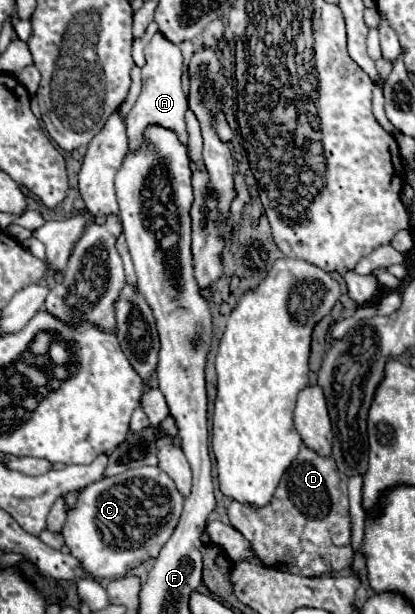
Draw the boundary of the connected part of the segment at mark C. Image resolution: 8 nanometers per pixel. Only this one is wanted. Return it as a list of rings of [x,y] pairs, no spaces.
[[[139,466],[85,486],[77,510],[67,514],[61,534],[71,554],[91,576],[113,578],[155,558],[173,534],[181,510],[183,496],[175,482],[159,466]]]

